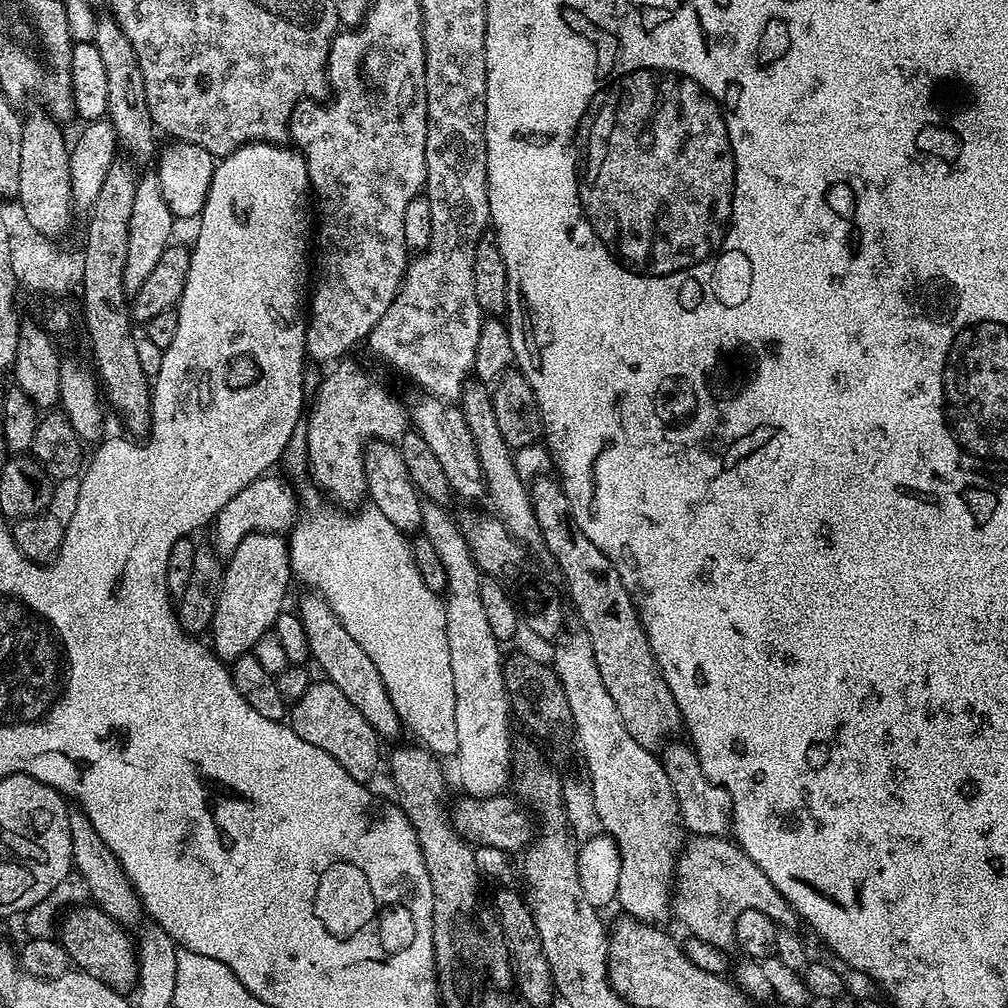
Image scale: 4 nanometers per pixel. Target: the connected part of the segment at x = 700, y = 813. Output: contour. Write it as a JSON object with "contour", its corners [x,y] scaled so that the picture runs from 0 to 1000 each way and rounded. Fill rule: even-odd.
{"contour":[[[664,736],[658,739],[654,747],[655,758],[661,764],[661,772],[665,772],[665,784],[669,784],[669,792],[673,796],[675,813],[687,829],[723,828],[726,820],[726,797],[722,785],[714,782],[696,764],[696,756],[692,756],[690,744],[684,737],[671,738]]]}

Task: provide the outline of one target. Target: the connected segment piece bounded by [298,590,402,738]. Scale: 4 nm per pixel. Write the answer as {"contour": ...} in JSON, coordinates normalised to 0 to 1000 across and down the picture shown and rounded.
{"contour":[[[306,585],[298,595],[296,610],[300,621],[304,625],[304,637],[309,654],[313,655],[313,659],[318,663],[320,674],[325,675],[339,688],[343,688],[343,693],[351,699],[351,704],[367,716],[367,720],[373,726],[374,730],[384,732],[384,730],[393,730],[399,726],[399,717],[393,705],[391,696],[387,696],[383,681],[379,677],[379,669],[375,669],[375,661],[367,657],[367,649],[347,633],[343,621],[331,609],[331,605],[322,597],[320,591],[313,586]]]}

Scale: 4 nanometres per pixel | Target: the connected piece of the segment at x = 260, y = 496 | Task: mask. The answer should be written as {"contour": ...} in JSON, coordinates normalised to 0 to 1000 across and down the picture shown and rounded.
{"contour":[[[263,470],[257,476],[248,478],[244,486],[236,486],[236,490],[232,490],[232,494],[228,494],[224,502],[220,502],[220,506],[208,521],[208,540],[215,552],[225,554],[236,542],[236,538],[240,538],[240,534],[244,534],[250,528],[282,530],[295,519],[295,516],[295,489],[293,492],[280,477],[273,476],[270,470]]]}

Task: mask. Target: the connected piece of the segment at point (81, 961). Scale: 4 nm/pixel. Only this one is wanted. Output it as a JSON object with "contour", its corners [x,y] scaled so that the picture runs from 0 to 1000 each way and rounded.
{"contour":[[[80,895],[64,904],[58,917],[58,932],[68,953],[78,963],[105,974],[114,984],[130,985],[136,979],[138,954],[136,938],[126,929],[125,921],[106,909],[91,895]]]}

